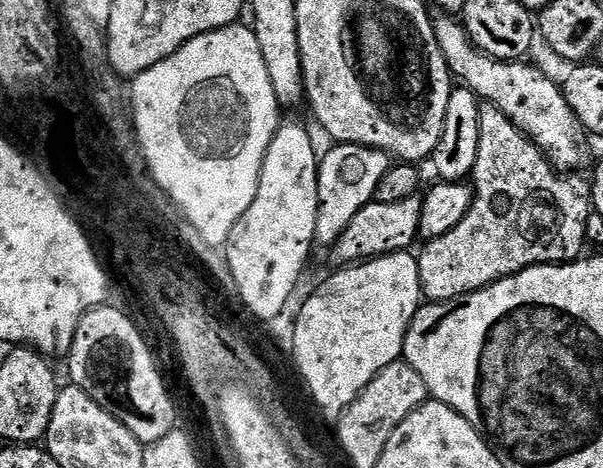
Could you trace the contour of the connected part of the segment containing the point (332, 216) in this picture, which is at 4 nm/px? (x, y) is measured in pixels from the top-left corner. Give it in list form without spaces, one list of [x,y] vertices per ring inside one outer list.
[[[337,144],[320,155],[317,167],[317,187],[319,188],[319,208],[315,220],[315,242],[318,247],[332,248],[343,236],[347,224],[368,202],[373,201],[375,187],[383,180],[383,172],[391,165],[389,155],[382,150],[372,150],[369,146]]]

